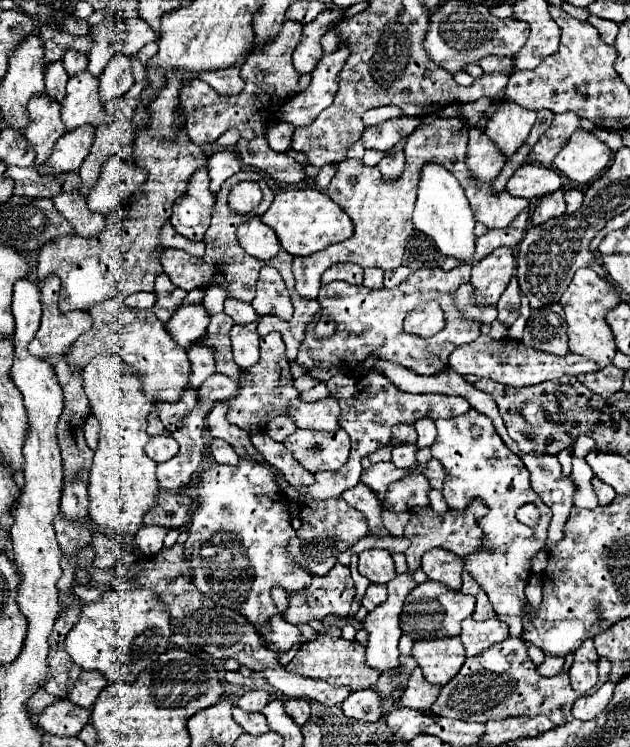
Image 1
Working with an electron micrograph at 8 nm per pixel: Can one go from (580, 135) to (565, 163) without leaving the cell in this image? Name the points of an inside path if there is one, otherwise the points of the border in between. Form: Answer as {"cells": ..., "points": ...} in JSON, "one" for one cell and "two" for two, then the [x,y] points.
{"cells":"one","points":[[584,155]]}

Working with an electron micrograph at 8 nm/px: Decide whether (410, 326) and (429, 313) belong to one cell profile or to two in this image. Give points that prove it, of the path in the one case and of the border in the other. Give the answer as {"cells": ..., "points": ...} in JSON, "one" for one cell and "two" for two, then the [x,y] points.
{"cells":"one","points":[[419,319]]}

